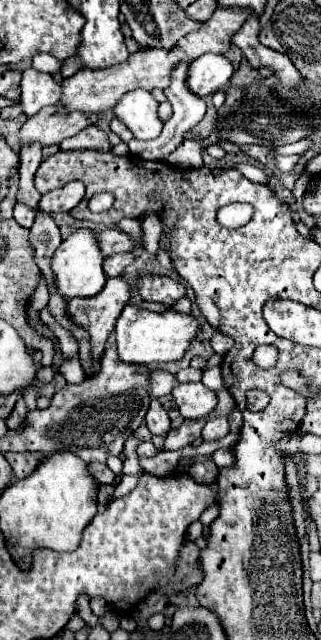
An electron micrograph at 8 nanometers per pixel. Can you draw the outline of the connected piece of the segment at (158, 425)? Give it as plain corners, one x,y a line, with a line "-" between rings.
157,399
151,401
151,407
149,407
145,421
147,421
151,435
167,435
171,429
171,421
167,417
167,411
161,407
161,403

